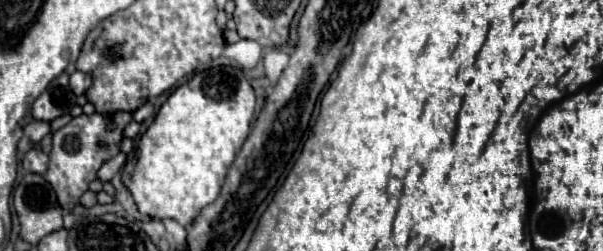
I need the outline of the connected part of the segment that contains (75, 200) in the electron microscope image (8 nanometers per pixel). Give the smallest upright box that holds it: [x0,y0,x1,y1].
[43,112,133,210]

